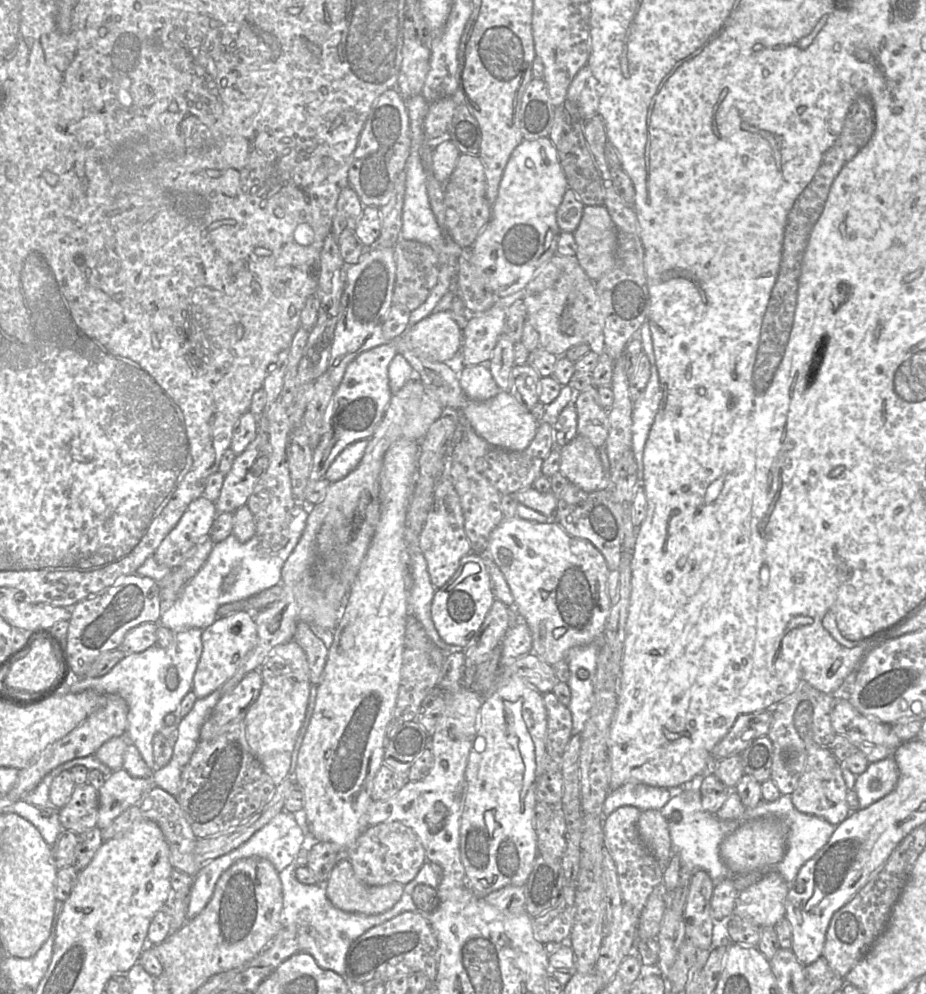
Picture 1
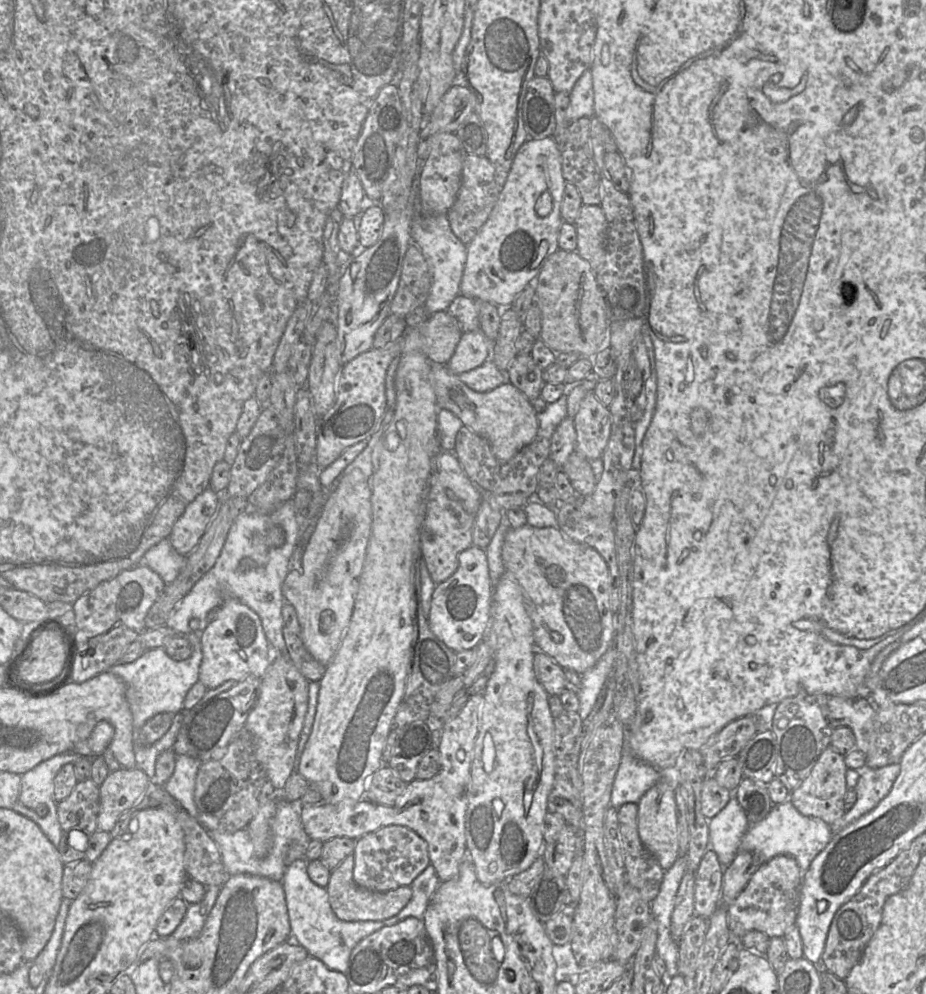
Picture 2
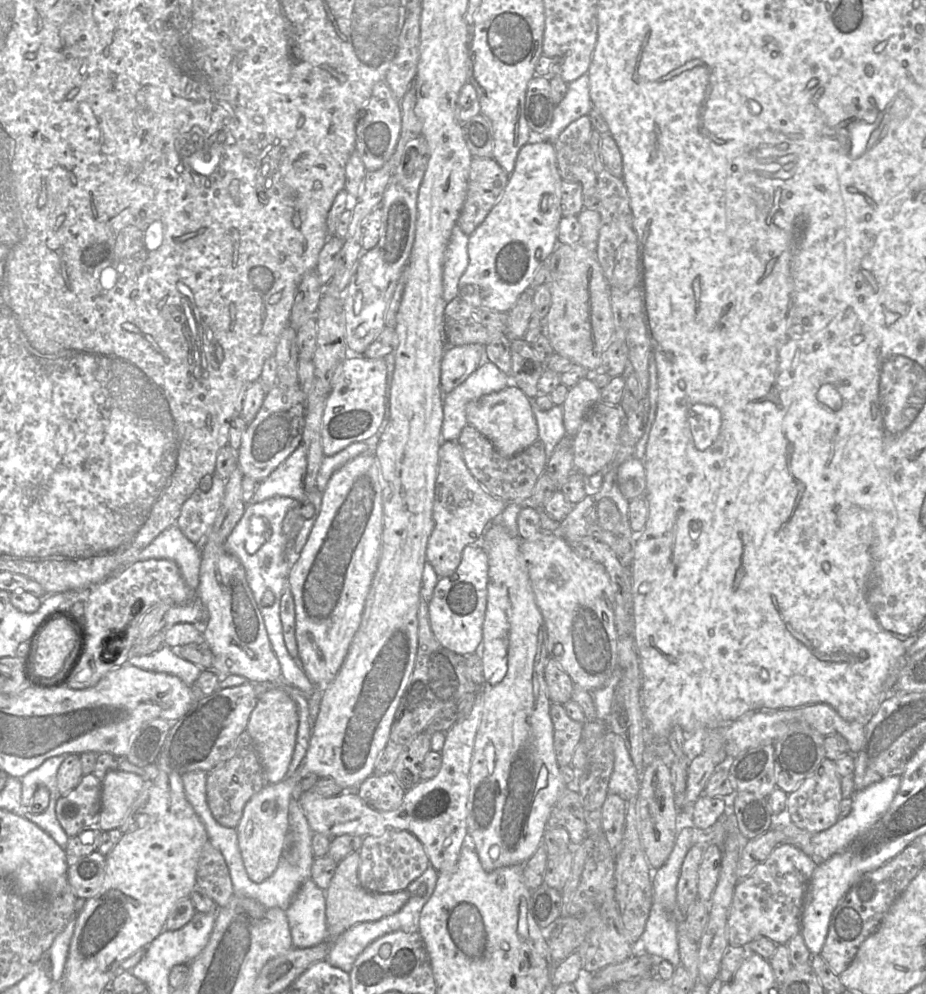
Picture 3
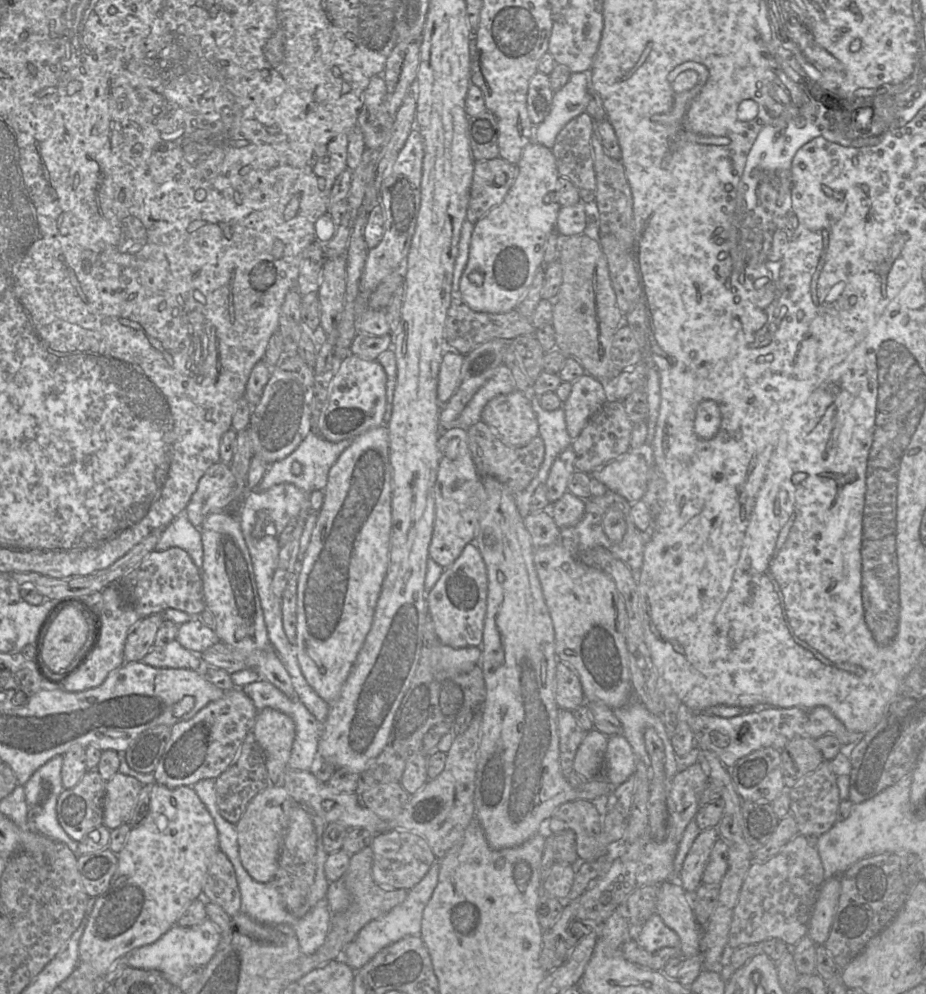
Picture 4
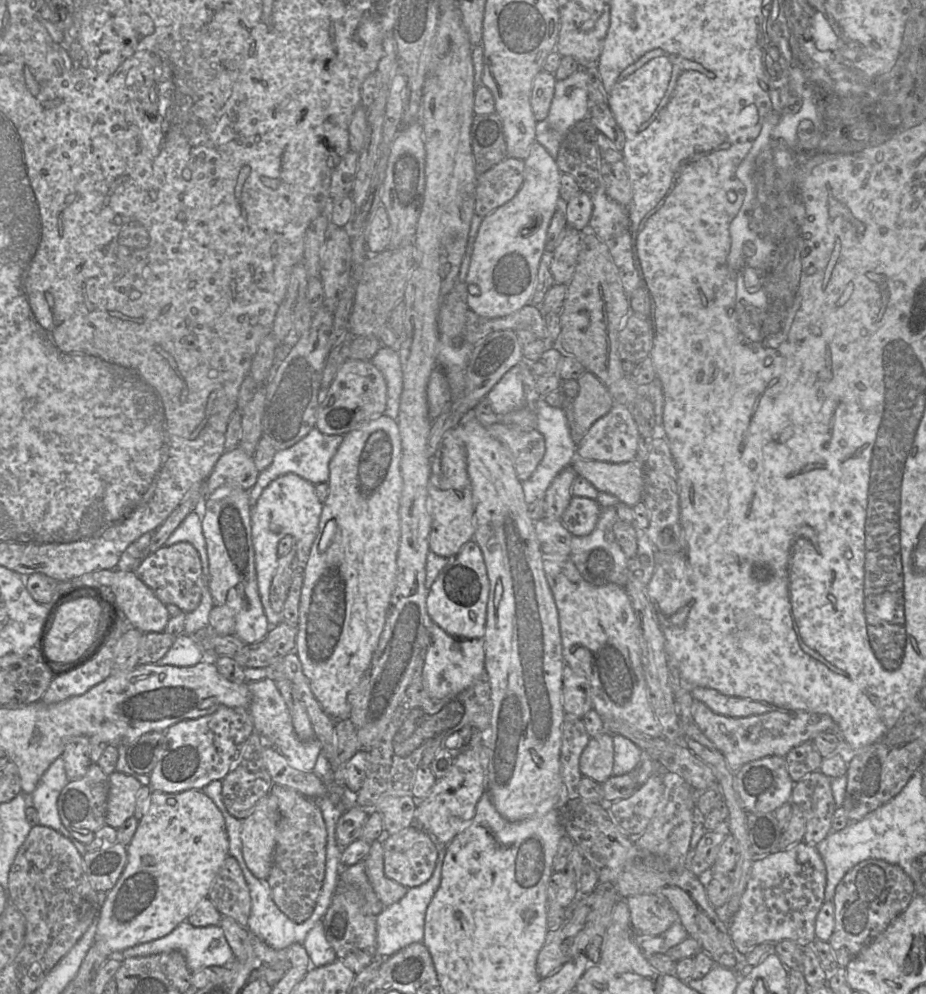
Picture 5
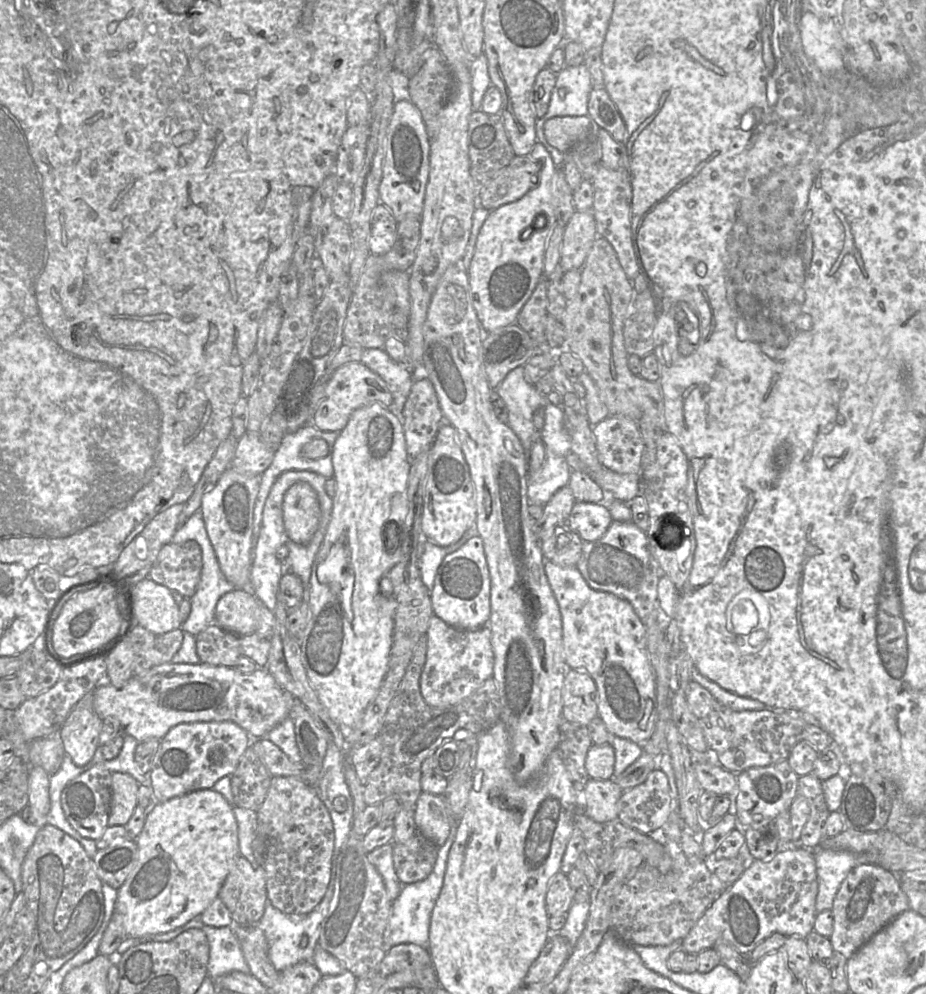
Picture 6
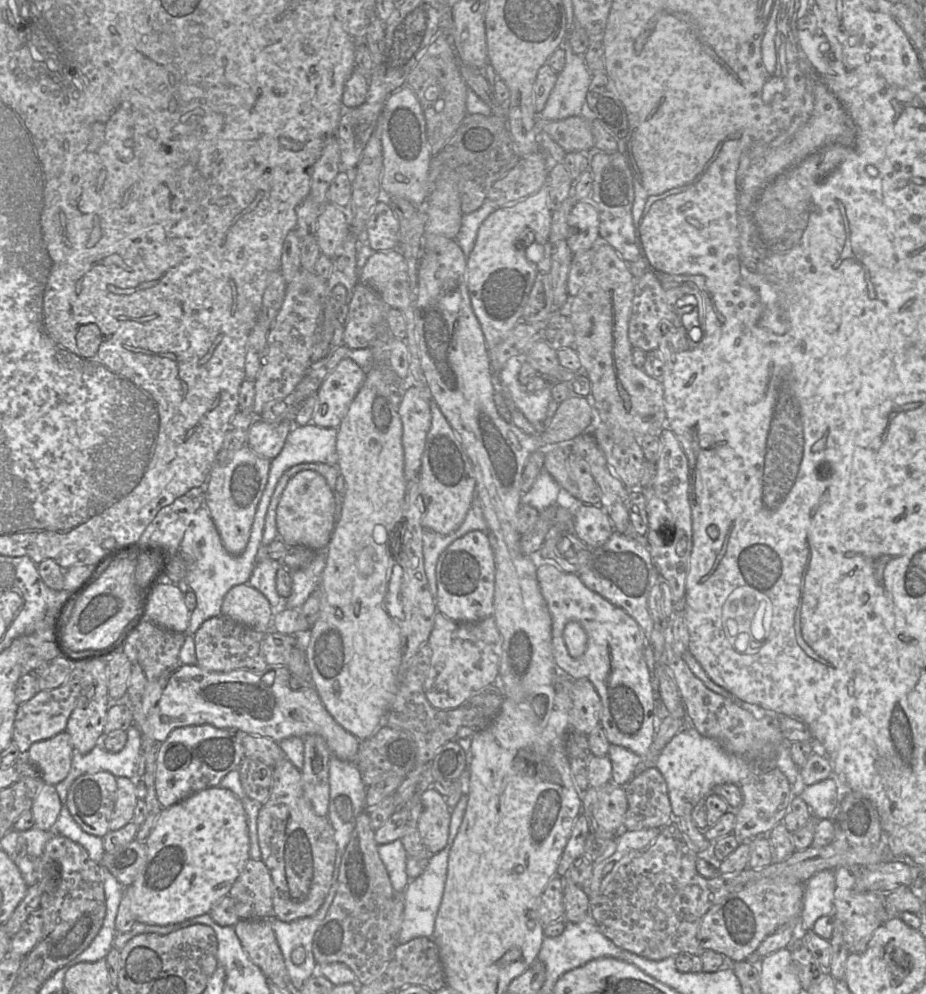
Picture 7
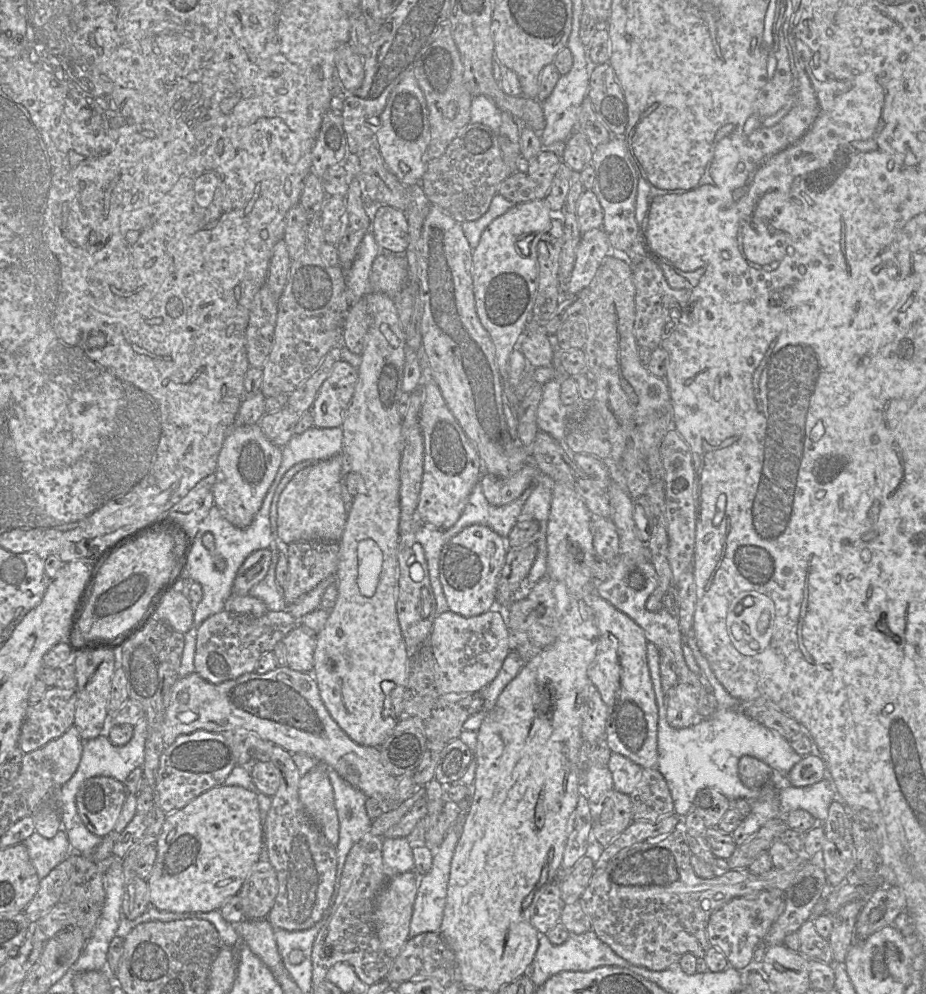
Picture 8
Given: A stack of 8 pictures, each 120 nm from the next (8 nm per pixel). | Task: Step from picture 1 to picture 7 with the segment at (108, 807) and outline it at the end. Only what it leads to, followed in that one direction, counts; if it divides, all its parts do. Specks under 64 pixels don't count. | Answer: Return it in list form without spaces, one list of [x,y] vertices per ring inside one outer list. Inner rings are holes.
[[[117,777],[117,796],[109,823],[109,830],[116,831],[132,822],[138,801],[136,783],[127,777]]]

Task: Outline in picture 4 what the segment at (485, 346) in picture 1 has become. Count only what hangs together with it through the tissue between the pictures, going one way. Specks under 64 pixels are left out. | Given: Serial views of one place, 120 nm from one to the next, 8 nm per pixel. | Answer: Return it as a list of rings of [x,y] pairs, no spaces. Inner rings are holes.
[[[445,352],[443,354],[438,376],[437,398],[445,405],[455,394],[461,382],[461,369],[465,355]]]

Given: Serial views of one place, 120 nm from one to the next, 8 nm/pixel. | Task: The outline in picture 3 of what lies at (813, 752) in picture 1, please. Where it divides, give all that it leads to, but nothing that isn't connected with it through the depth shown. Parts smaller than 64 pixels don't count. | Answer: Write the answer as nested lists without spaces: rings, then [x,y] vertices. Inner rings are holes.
[[[824,758],[818,768],[788,794],[785,818],[802,830],[812,834],[819,833],[839,820],[841,800],[841,776],[837,771],[835,761]]]

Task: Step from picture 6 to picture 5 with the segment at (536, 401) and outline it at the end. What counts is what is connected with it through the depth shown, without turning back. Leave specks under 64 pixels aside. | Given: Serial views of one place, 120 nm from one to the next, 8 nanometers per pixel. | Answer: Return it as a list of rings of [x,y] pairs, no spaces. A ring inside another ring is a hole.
[[[519,365],[507,371],[486,397],[493,412],[500,417],[524,407],[525,398]]]

